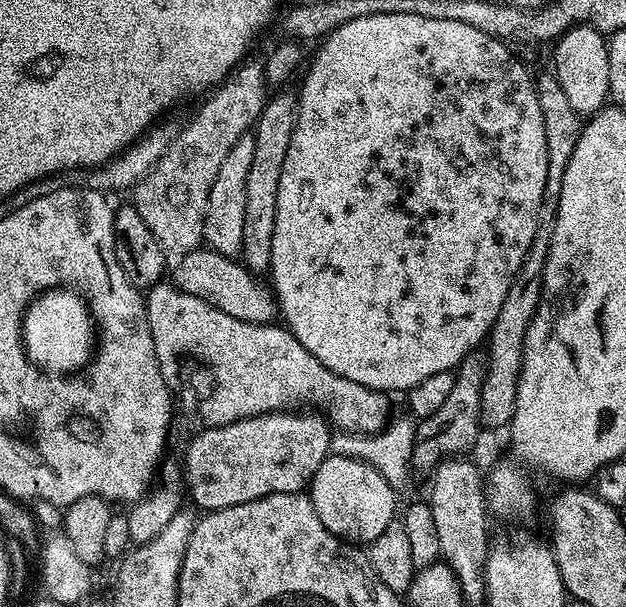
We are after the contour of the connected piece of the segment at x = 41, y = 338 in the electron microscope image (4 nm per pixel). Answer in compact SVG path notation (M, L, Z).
M50 294L42 298L28 316L26 338L30 354L52 368L70 368L76 364L98 364L96 350L92 350L92 338L86 314L80 306L84 300L72 298L76 294Z

